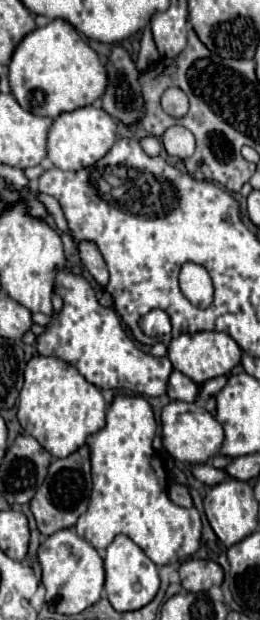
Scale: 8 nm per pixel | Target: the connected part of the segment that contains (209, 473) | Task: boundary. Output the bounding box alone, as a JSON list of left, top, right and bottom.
[193,463,225,487]

